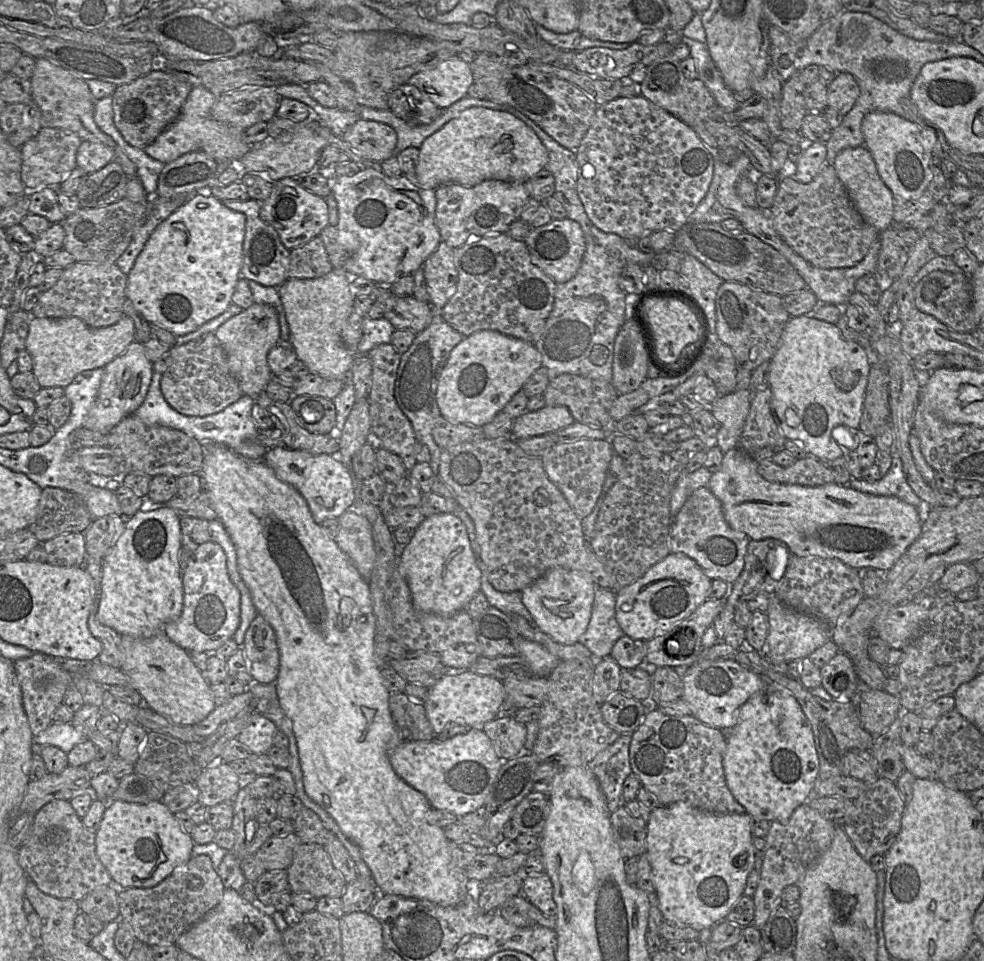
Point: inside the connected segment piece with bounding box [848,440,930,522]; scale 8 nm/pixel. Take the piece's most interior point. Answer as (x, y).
(893, 483)

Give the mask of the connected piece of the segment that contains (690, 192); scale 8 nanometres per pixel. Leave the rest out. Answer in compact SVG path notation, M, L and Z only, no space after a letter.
M640 94L628 98L619 97L599 105L590 128L575 152L578 163L577 191L588 217L600 230L606 233L618 234L628 242L637 241L644 235L658 230L678 231L688 222L690 215L705 197L713 177L713 156L695 130Z

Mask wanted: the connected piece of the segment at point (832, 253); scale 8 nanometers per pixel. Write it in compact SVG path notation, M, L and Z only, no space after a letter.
M825 164L809 183L801 183L794 177L777 178L777 192L770 208L774 228L783 240L801 257L818 268L849 268L860 263L880 233L869 225L851 202L848 193L832 164Z

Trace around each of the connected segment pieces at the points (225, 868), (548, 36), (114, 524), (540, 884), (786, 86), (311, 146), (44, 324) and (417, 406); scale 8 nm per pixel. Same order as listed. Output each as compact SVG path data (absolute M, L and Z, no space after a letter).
M214 841L206 844L194 843L191 855L192 857L199 855L208 856L225 889L231 888L238 891L246 882L240 868L240 860L227 849L218 846Z
M535 24L535 28L543 41L565 51L582 51L594 47L623 50L631 44L590 39L579 31L572 31L564 34L556 33L543 27L540 24Z
M108 515L93 519L84 531L87 557L103 559L124 532L125 517Z
M545 872L524 876L522 895L545 916L556 916L557 908L553 900L553 885Z
M797 74L782 84L780 124L782 129L800 131L808 110L805 105L804 85Z
M306 121L300 123L299 130L277 139L267 139L261 144L252 145L251 149L240 159L249 172L265 173L273 181L286 177L299 178L301 174L318 171L318 161L322 150L329 145L319 134L319 122Z
M127 315L115 324L101 328L92 328L77 317L34 317L29 325L25 349L33 360L32 372L42 388L65 388L79 373L104 368L125 352L134 337L134 322Z
M436 312L430 325L420 333L407 351L401 354L394 387L396 402L412 424L416 440L429 448L431 460L429 465L435 476L438 476L441 448L432 436L432 429L441 416L436 402L436 391L440 374L449 358L452 349L465 337L456 331L443 318L441 312Z

